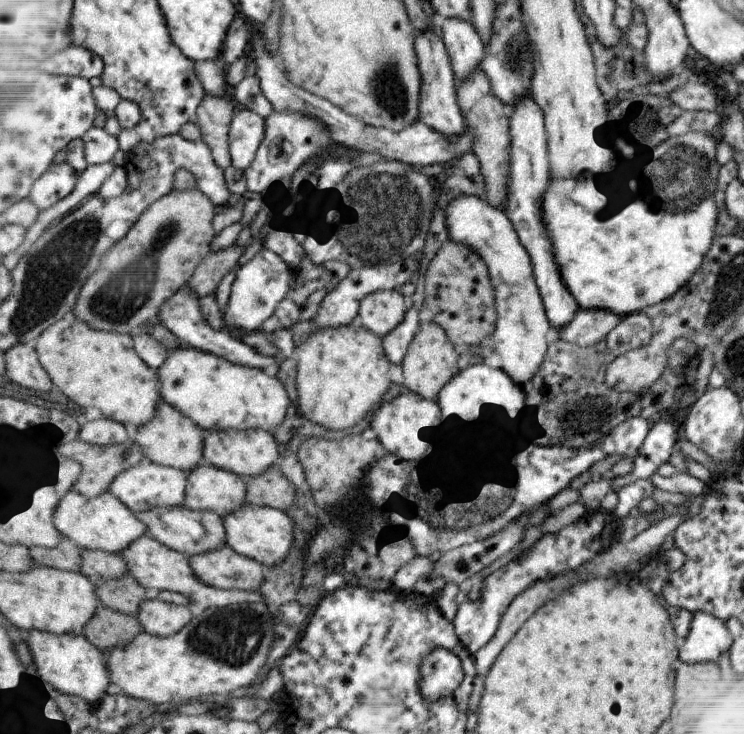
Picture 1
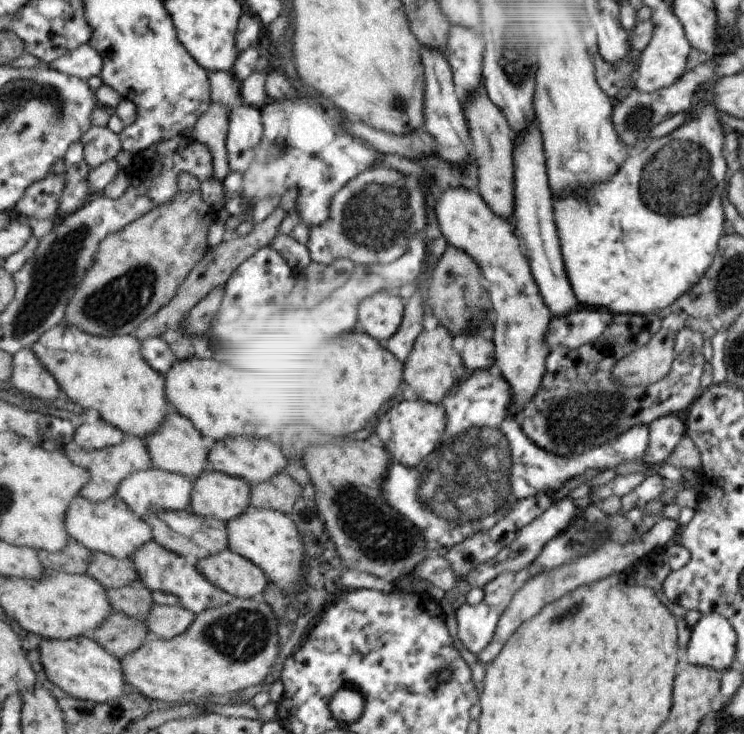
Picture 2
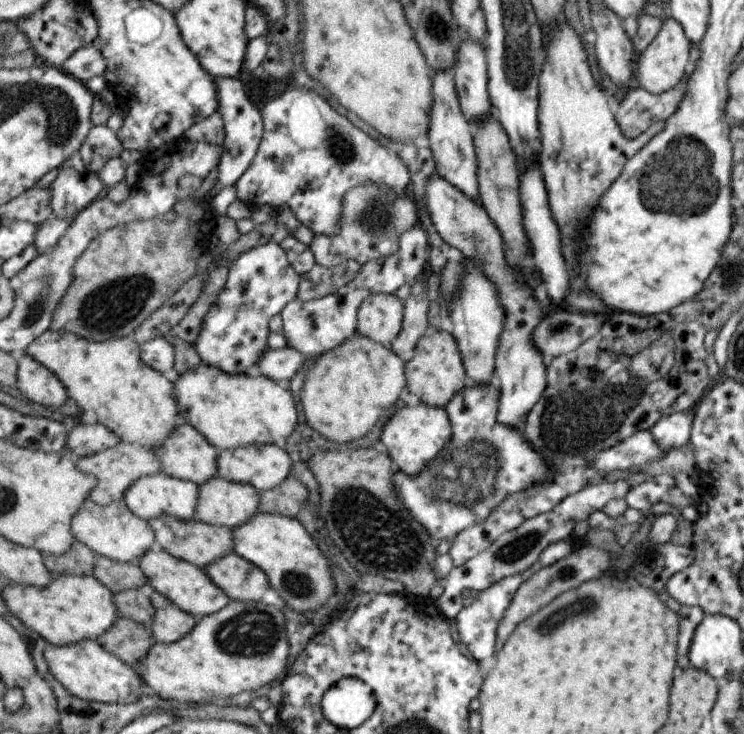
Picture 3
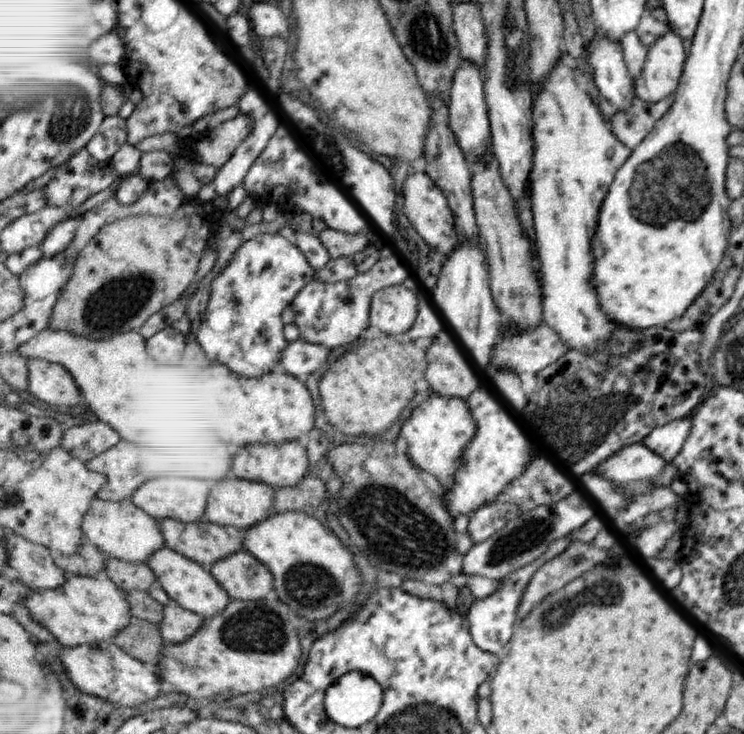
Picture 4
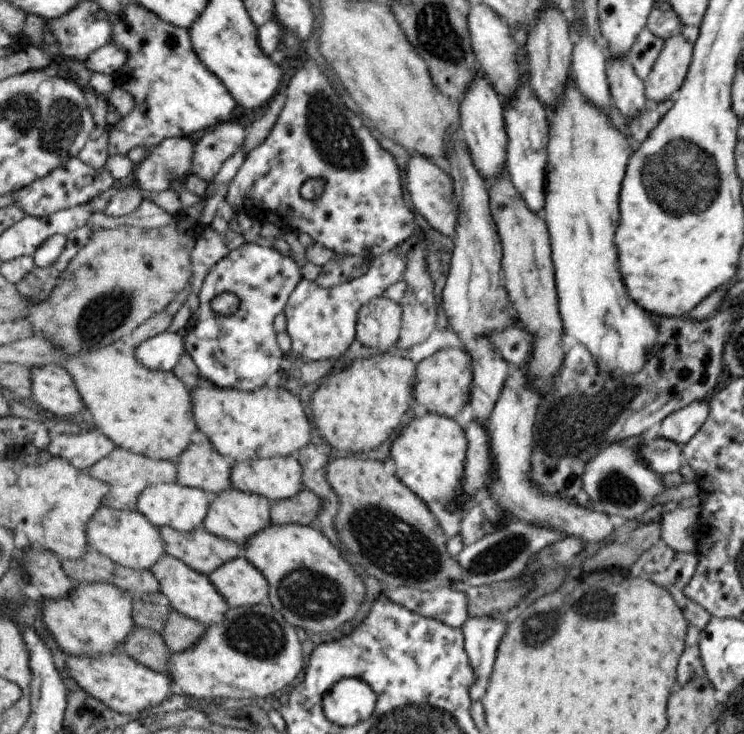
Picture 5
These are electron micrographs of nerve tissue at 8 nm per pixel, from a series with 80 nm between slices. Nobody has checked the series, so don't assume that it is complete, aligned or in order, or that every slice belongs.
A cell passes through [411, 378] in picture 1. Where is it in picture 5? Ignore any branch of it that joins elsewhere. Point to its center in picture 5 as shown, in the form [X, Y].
[443, 382]

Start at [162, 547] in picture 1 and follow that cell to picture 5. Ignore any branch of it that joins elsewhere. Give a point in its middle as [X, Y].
[194, 594]

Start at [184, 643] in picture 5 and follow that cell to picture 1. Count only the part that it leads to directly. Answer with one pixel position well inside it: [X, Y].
[157, 616]

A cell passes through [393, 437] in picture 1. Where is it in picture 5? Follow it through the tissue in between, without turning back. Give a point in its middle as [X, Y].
[429, 455]

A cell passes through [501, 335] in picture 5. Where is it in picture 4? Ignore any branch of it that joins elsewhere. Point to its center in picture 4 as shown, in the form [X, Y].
[528, 354]

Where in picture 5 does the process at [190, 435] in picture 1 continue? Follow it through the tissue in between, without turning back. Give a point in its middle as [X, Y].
[202, 466]

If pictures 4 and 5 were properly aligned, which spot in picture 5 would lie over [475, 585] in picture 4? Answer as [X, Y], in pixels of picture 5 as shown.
[464, 594]

